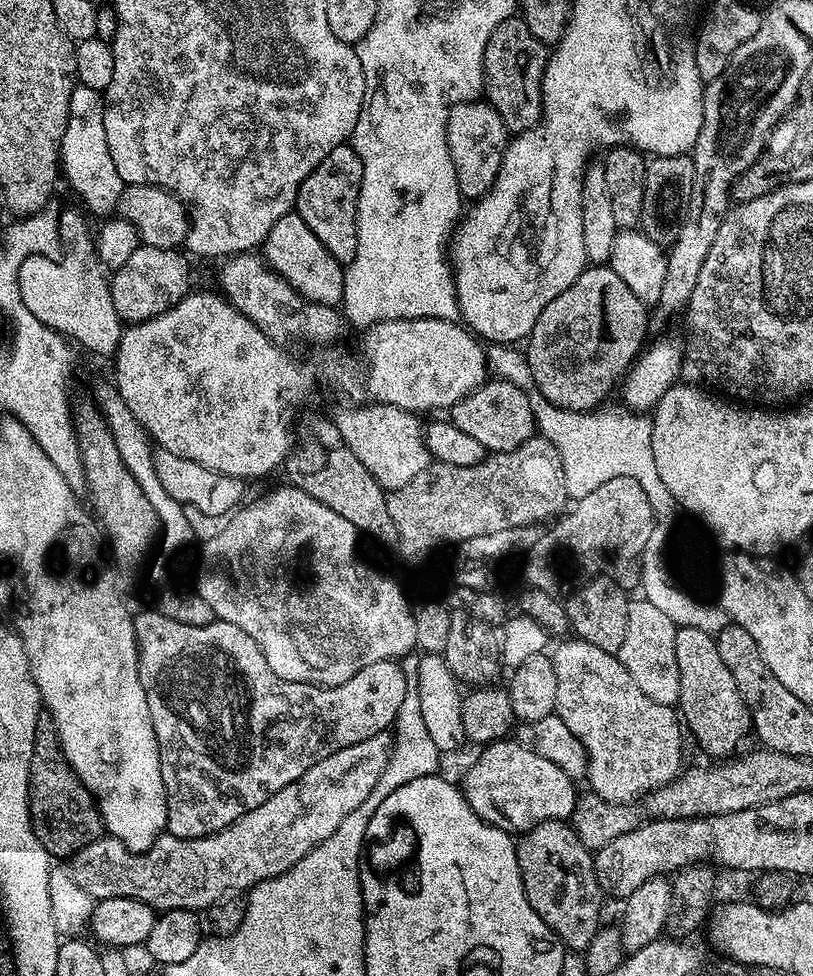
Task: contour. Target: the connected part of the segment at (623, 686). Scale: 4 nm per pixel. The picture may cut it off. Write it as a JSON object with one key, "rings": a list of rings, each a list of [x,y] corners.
{"rings":[[[571,639],[560,642],[565,644],[558,645],[556,652],[551,653],[554,678],[558,678],[555,715],[560,716],[562,722],[566,722],[566,726],[570,726],[570,732],[578,738],[578,742],[582,742],[586,750],[586,783],[592,787],[589,789],[612,804],[635,805],[643,801],[654,789],[669,784],[681,775],[680,755],[684,752],[684,744],[680,741],[681,717],[673,705],[646,698],[646,694],[642,694],[641,688],[638,687],[638,682],[634,682],[626,666],[622,666],[619,655],[598,650],[598,646],[590,646],[590,642],[585,640]]]}

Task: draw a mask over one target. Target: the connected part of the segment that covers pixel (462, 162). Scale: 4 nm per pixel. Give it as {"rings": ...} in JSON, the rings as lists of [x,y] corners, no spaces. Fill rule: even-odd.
{"rings":[[[487,99],[467,100],[464,104],[454,105],[450,110],[446,122],[446,142],[450,146],[450,162],[454,162],[458,190],[465,201],[479,200],[494,186],[509,139],[508,127]]]}

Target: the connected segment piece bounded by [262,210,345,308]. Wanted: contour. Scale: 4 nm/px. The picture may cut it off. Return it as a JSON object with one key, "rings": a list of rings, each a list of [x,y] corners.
{"rings":[[[294,210],[274,222],[274,230],[270,230],[270,234],[264,239],[262,255],[271,268],[282,278],[286,278],[286,282],[290,282],[290,286],[294,286],[296,293],[305,300],[331,308],[340,304],[345,265],[339,264],[334,254],[330,254],[330,250],[326,250],[322,242],[318,242],[314,230],[310,230],[310,226],[306,226],[306,222],[302,222],[302,218]]]}

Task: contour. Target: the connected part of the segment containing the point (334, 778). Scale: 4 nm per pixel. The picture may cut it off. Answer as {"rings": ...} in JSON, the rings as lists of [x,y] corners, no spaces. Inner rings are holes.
{"rings":[[[388,732],[362,738],[362,742],[354,742],[354,746],[346,746],[338,750],[338,754],[330,754],[330,758],[314,762],[314,766],[310,766],[302,778],[290,782],[290,786],[278,790],[278,794],[266,798],[262,806],[242,814],[242,818],[209,836],[187,840],[161,834],[144,852],[131,852],[118,838],[101,835],[99,840],[90,842],[90,846],[78,850],[71,857],[74,882],[78,882],[78,886],[82,886],[82,890],[86,890],[86,894],[90,894],[96,902],[106,898],[134,898],[166,912],[175,908],[203,910],[221,900],[247,893],[255,884],[289,872],[299,860],[310,854],[310,850],[314,850],[314,846],[326,842],[326,838],[330,838],[330,834],[342,826],[346,814],[354,814],[354,810],[358,810],[358,806],[370,798],[374,786],[378,786],[378,778],[382,778],[388,769],[393,744],[393,737]]]}

